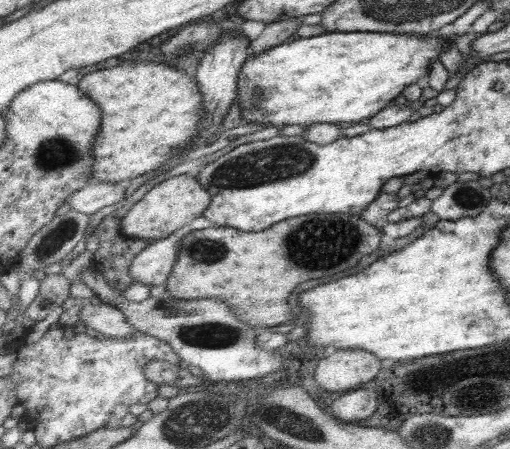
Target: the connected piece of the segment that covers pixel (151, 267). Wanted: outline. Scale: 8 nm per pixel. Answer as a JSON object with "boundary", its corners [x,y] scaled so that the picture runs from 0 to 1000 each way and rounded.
{"boundary":[[[355,506],[324,530],[300,535],[269,561],[251,595],[259,630],[276,630],[292,641],[324,630],[345,579],[351,541],[367,519],[367,506]]]}

